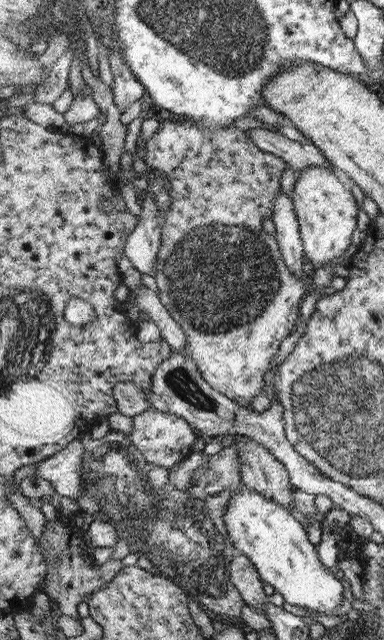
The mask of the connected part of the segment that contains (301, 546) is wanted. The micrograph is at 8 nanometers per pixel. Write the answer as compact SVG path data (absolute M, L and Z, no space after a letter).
M240 486L238 490L232 492L232 499L228 504L224 519L225 526L237 553L248 556L251 559L261 580L266 585L271 585L281 594L287 604L318 610L321 616L325 617L328 622L336 622L339 619L334 614L341 608L341 602L343 602L344 597L343 588L346 583L341 576L335 575L335 573L332 573L329 568L321 563L316 546L309 542L307 532L303 532L305 528L295 520L290 514L289 509L259 494L257 490L247 486Z

